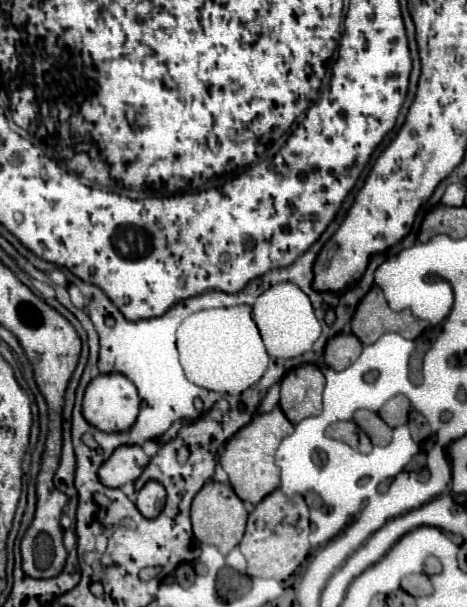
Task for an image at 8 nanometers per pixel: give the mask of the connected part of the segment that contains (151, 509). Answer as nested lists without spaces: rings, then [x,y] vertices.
[[[148,481],[140,491],[138,491],[138,497],[136,497],[136,507],[138,511],[152,519],[152,517],[158,517],[160,511],[164,509],[164,501],[166,501],[166,491],[164,487],[158,483],[158,481]]]

